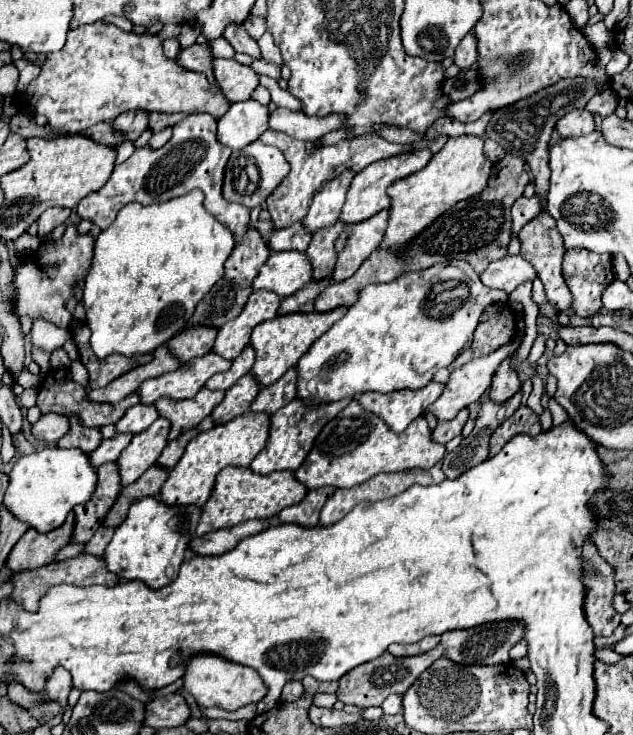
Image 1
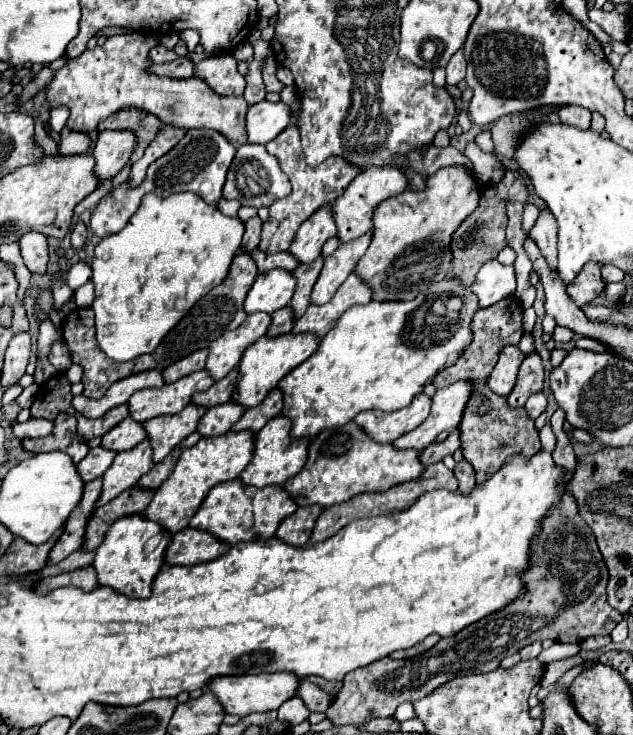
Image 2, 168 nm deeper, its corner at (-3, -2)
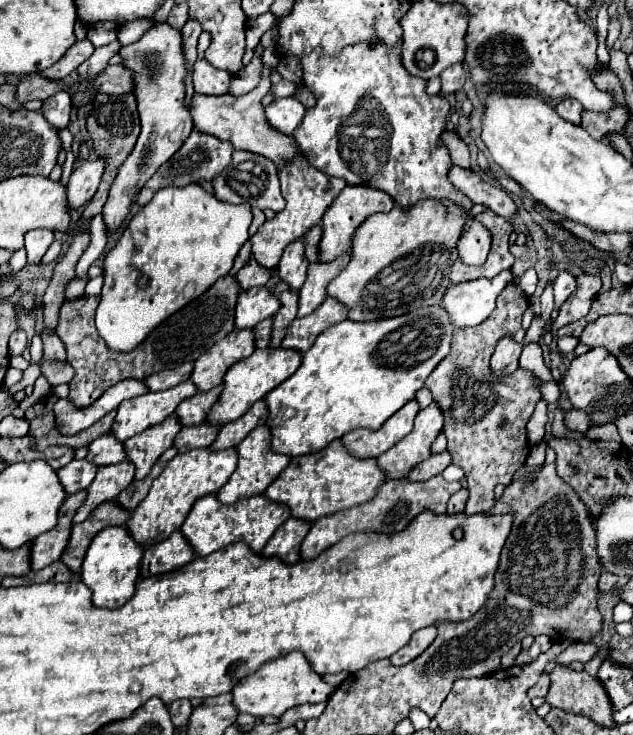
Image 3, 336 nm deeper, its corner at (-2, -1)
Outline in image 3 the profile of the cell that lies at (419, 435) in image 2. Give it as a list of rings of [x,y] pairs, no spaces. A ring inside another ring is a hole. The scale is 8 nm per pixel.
[[[431,403],[421,409],[415,417],[415,427],[409,435],[405,435],[395,447],[377,457],[379,467],[387,473],[387,479],[401,479],[421,461],[429,459],[431,445],[435,437],[443,431],[443,411],[439,411],[439,403]]]

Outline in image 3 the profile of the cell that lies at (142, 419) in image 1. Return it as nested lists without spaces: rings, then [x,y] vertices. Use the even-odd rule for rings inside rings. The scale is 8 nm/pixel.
[[[111,433],[95,439],[89,445],[89,453],[87,453],[87,461],[95,463],[95,465],[111,465],[111,463],[119,463],[125,459],[125,451],[123,451],[123,443],[119,439],[115,439]]]

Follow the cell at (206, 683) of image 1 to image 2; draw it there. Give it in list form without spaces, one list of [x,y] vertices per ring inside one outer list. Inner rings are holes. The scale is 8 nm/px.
[[[276,672],[276,674],[248,674],[248,676],[220,676],[220,680],[214,680],[208,688],[218,696],[222,706],[228,714],[244,714],[246,712],[270,712],[278,710],[286,700],[294,698],[298,692],[300,678],[292,672]]]

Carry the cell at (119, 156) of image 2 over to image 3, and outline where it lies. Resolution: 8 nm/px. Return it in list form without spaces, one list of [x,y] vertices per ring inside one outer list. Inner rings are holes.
[[[93,159],[79,165],[71,173],[69,183],[67,183],[69,207],[75,209],[89,203],[101,183],[101,177],[103,177],[103,159]]]

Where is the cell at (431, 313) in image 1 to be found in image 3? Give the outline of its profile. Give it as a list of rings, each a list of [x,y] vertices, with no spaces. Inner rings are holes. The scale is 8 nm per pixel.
[[[439,305],[421,307],[419,311],[395,319],[373,319],[371,323],[351,323],[351,319],[345,319],[335,323],[317,337],[307,353],[303,353],[301,367],[265,397],[271,411],[267,423],[273,433],[273,451],[289,457],[307,455],[325,449],[333,439],[343,437],[351,429],[379,429],[395,411],[399,411],[399,403],[407,403],[415,397],[415,391],[425,385],[425,379],[437,363],[449,355],[455,331],[457,327]]]

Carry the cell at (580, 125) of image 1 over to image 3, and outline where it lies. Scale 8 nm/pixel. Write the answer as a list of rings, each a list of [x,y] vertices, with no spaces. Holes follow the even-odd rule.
[[[563,99],[559,105],[557,105],[557,113],[565,119],[565,121],[571,121],[575,125],[581,125],[581,111],[583,111],[583,105],[577,101],[577,99]]]

